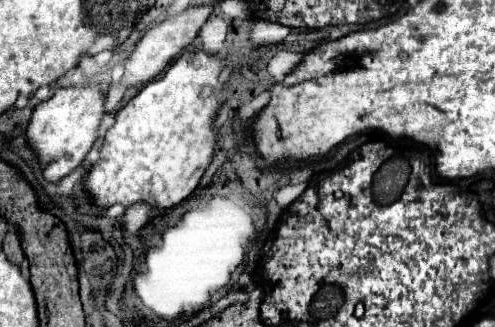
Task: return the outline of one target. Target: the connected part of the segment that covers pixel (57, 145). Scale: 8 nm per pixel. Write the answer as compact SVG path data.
M71 86L59 88L55 94L37 104L31 116L31 122L25 130L27 146L35 152L39 164L43 164L43 178L49 182L59 182L67 174L71 174L91 150L97 140L97 128L103 120L105 112L105 94L99 86Z

